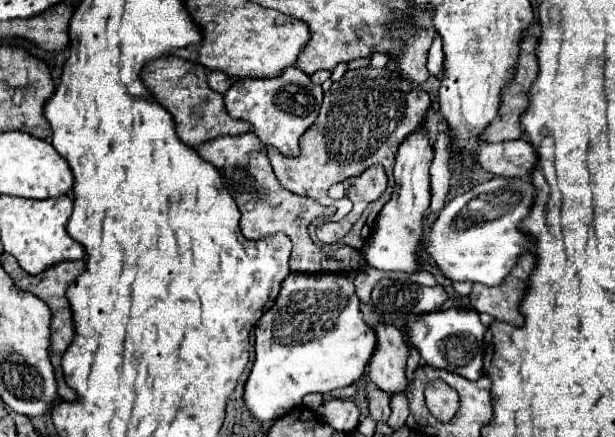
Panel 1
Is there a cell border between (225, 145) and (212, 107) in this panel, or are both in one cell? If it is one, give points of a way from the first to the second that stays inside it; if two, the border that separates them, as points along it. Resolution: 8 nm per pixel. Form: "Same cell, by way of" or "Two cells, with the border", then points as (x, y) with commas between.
Two cells, with the border (194, 149), (194, 146), (200, 145), (204, 142), (208, 142), (208, 140), (213, 140), (214, 138), (219, 138), (220, 136), (240, 135), (251, 131)

